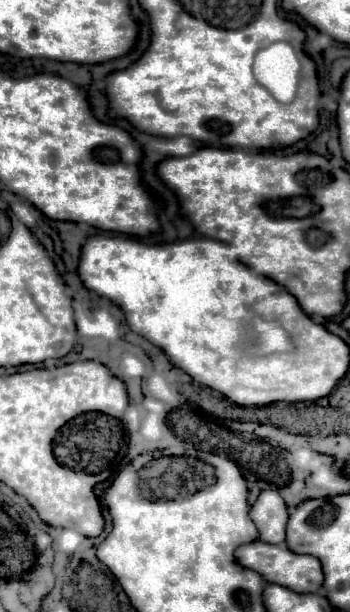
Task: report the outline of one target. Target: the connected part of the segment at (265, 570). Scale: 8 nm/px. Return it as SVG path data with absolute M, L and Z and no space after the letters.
M254 540L250 544L238 546L234 556L236 556L238 564L258 572L268 584L278 584L278 586L290 588L292 592L298 592L298 594L308 594L308 592L320 592L322 590L324 576L322 576L320 560L316 560L314 556L294 554L284 544L266 544L262 540Z

